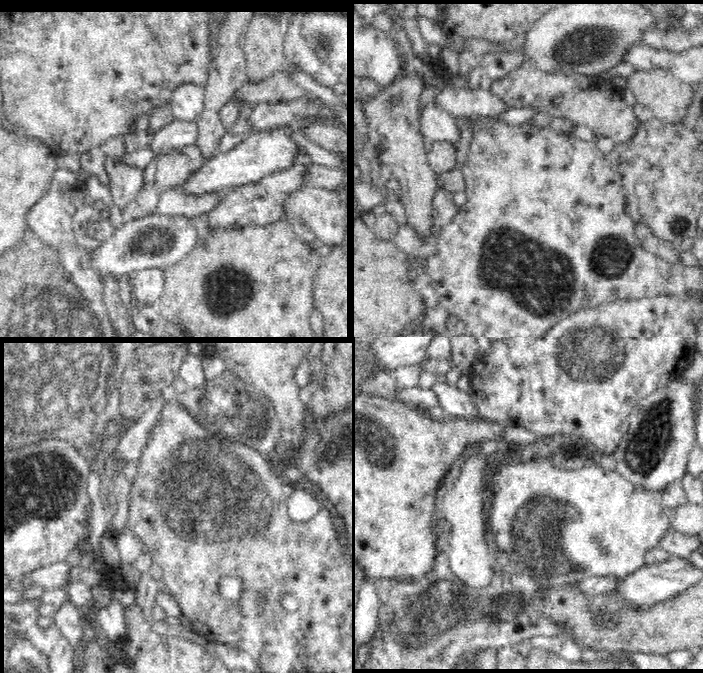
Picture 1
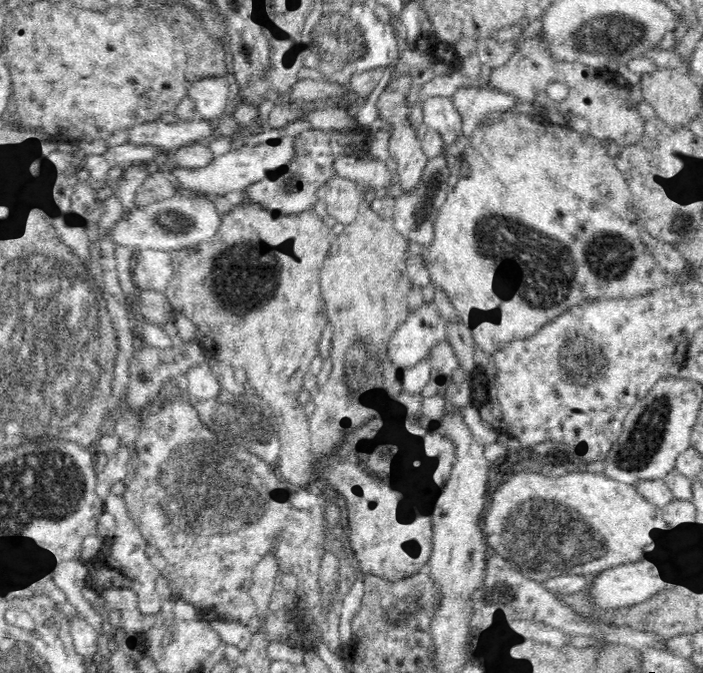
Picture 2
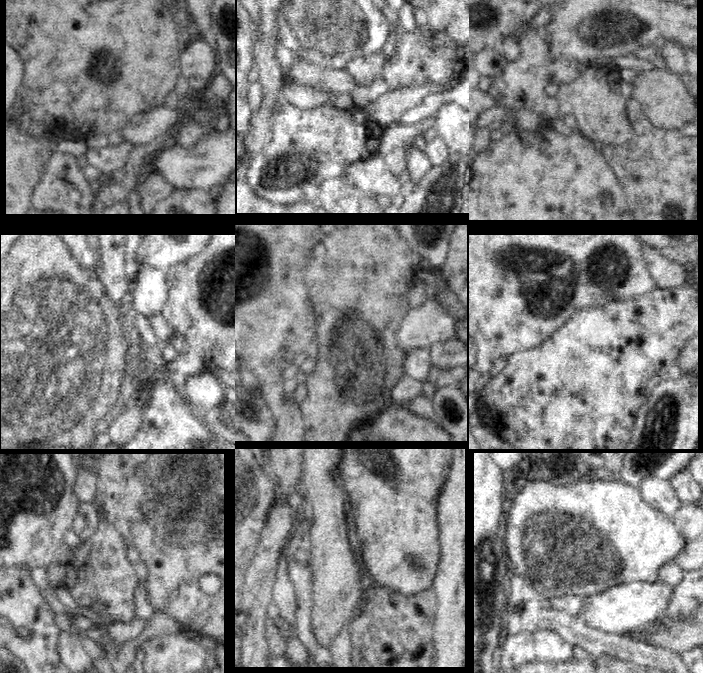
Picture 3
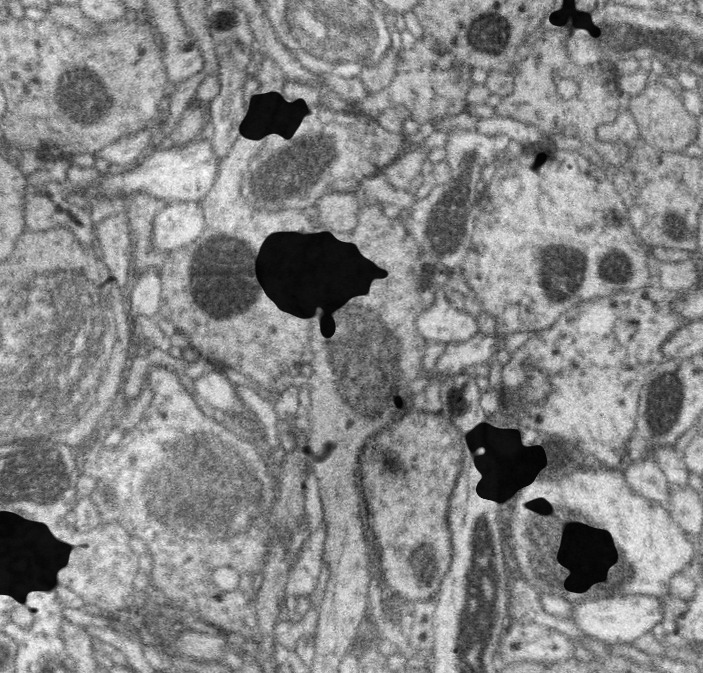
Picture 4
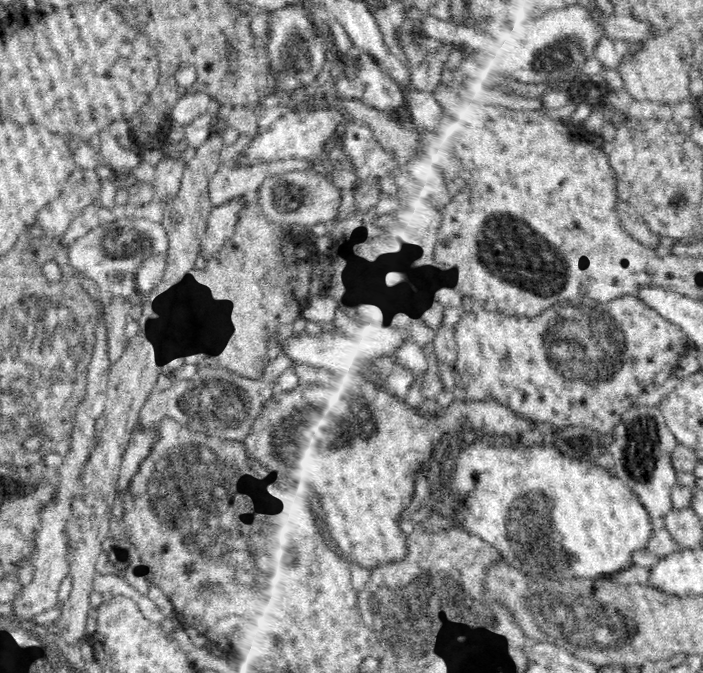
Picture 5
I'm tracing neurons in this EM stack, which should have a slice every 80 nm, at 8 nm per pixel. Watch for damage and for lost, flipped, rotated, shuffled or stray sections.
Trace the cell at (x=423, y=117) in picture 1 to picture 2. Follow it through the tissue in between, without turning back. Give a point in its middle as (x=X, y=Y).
(x=438, y=112)

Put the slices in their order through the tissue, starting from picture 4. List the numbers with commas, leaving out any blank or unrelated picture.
4, 3, 2, 1, 5

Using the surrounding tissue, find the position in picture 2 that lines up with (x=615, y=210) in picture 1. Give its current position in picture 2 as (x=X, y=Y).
(x=615, y=208)

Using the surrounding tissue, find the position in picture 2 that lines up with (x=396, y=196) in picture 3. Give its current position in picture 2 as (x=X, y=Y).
(x=391, y=193)

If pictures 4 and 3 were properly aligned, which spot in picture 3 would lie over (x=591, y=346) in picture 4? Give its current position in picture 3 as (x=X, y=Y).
(x=588, y=361)

